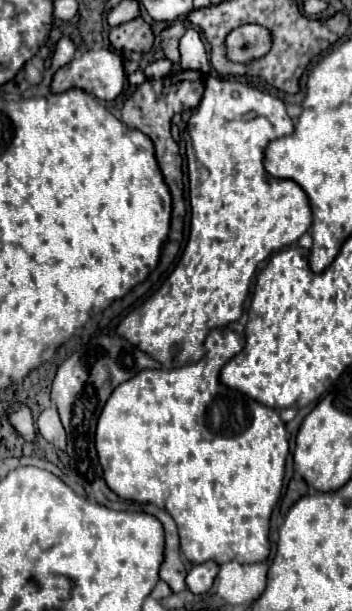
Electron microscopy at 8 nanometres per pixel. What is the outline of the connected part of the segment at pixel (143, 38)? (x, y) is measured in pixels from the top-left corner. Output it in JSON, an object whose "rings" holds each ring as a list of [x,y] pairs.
{"rings":[[[134,18],[126,24],[112,28],[110,42],[118,52],[148,52],[154,44],[154,34],[144,18]]]}

